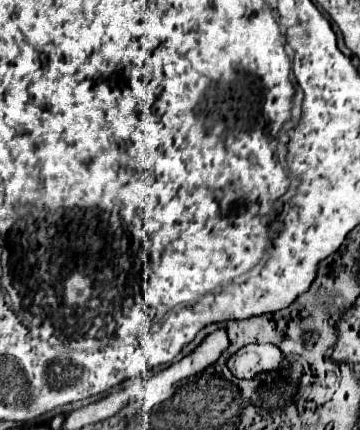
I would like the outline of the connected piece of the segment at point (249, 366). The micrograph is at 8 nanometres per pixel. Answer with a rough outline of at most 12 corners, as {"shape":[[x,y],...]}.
{"shape":[[251,343],[227,359],[235,377],[283,369],[285,359],[271,343]]}

